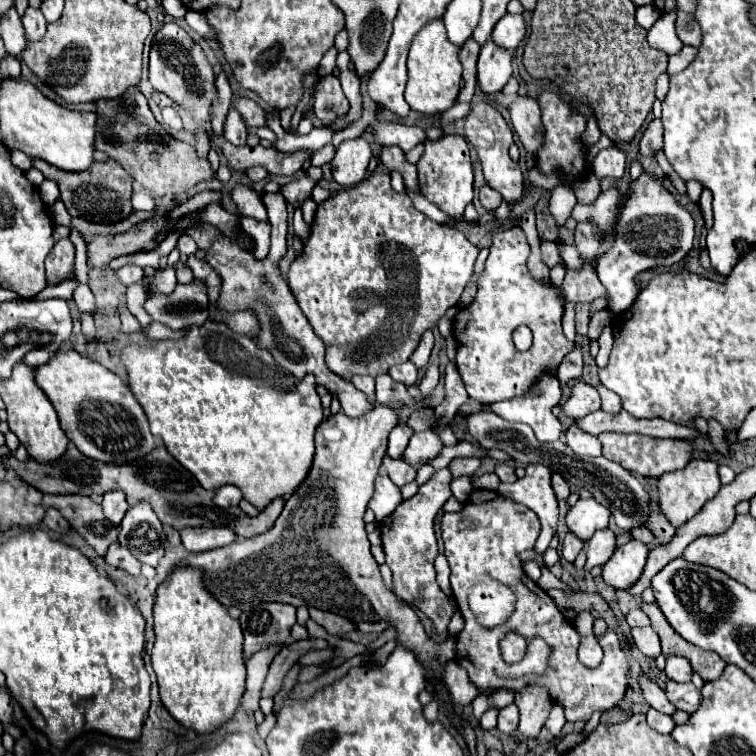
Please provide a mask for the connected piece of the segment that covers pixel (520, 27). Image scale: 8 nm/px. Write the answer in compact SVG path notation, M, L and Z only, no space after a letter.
M506 14L502 20L498 20L492 32L492 40L496 40L496 44L502 44L502 48L508 50L516 50L516 46L524 40L524 36L526 36L526 22L522 14Z

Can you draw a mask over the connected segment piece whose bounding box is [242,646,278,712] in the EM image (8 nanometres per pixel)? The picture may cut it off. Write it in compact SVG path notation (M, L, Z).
M278 646L268 648L268 650L264 650L264 652L258 652L252 660L246 660L248 678L246 678L246 694L244 694L242 702L244 702L244 708L246 708L248 712L256 712L256 710L258 710L260 688L262 688L262 682L264 682L264 678L266 678L268 666L270 666L276 650L278 650Z

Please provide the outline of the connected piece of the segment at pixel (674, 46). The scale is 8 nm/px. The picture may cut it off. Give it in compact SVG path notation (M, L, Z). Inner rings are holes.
M678 4L674 6L674 10L664 12L656 20L656 24L648 30L648 44L652 48L658 48L658 50L666 52L668 56L680 52L682 46L684 46L680 42L680 38L676 36L676 12L678 12Z

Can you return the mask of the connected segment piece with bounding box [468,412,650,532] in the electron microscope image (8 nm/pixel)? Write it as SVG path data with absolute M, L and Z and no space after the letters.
M474 412L468 416L468 434L474 436L482 448L486 450L502 450L508 454L512 460L520 464L534 464L540 462L548 466L552 472L558 472L568 484L574 484L578 488L588 490L600 504L604 504L614 520L616 526L630 532L632 528L644 526L648 516L650 516L650 494L646 492L644 484L630 474L626 468L612 460L604 460L604 456L590 458L590 456L576 456L564 442L540 442L528 424L516 424L502 420L494 412Z

